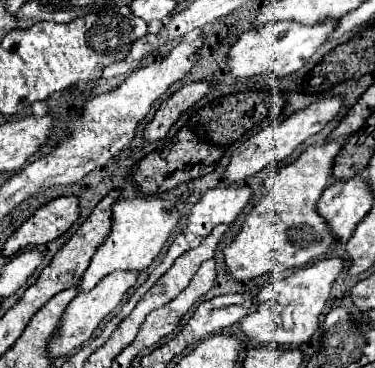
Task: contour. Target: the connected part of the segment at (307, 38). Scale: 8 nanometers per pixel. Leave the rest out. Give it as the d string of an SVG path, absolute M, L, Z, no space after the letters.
M286 21L286 23L270 23L262 27L258 33L242 33L240 39L226 53L228 73L236 79L250 79L254 75L268 73L268 71L274 75L290 75L308 63L308 59L324 43L324 39L328 37L330 29L334 29L334 25L336 21L328 25L304 27Z

